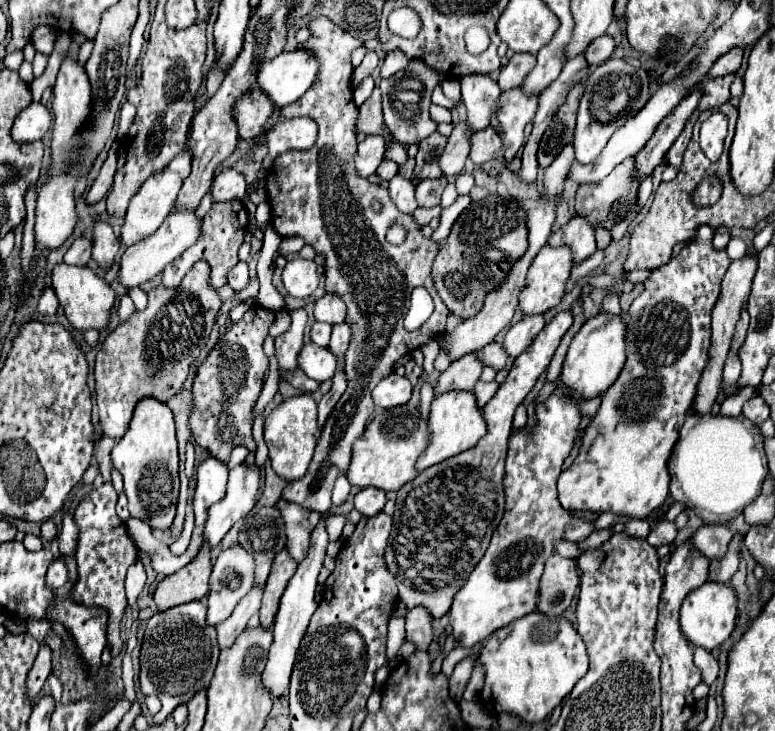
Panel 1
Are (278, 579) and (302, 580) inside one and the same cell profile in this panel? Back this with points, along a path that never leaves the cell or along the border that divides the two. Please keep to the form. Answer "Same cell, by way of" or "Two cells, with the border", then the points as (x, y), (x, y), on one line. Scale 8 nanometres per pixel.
Two cells, with the border (272, 630), (281, 597), (288, 587), (289, 581), (293, 578), (298, 564)

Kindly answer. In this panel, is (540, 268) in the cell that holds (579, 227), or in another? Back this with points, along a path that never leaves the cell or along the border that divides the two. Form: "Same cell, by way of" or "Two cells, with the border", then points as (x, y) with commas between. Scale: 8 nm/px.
Two cells, with the border (548, 244), (554, 248), (567, 246), (570, 249), (570, 254), (572, 254), (572, 266)

